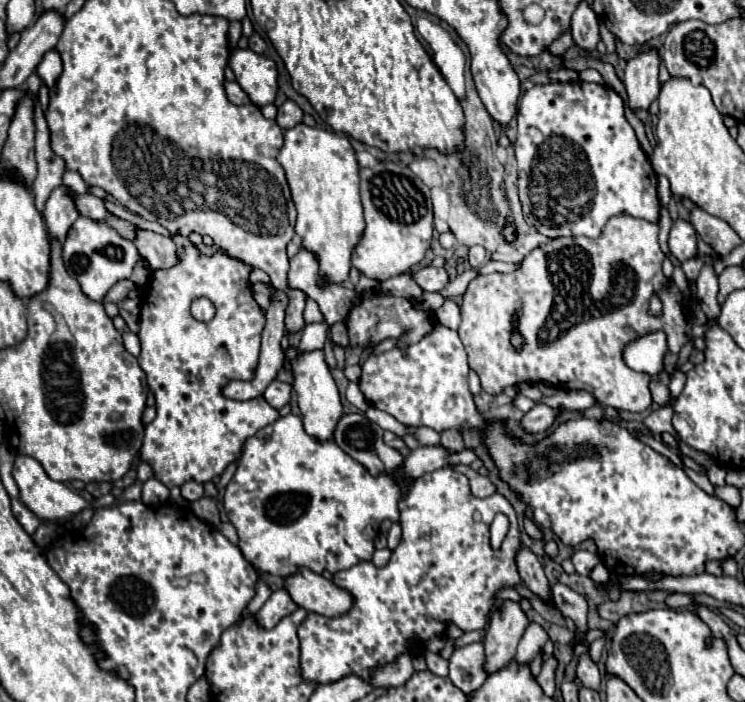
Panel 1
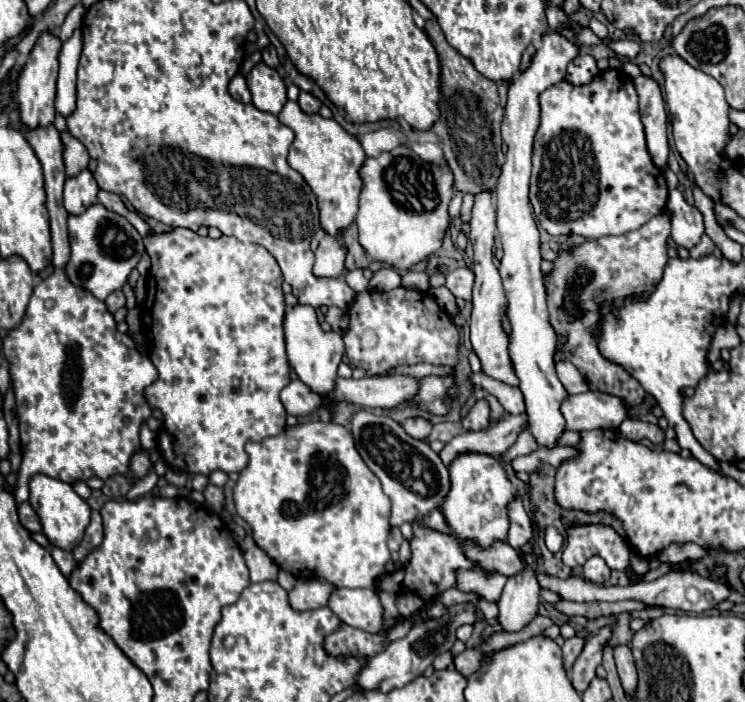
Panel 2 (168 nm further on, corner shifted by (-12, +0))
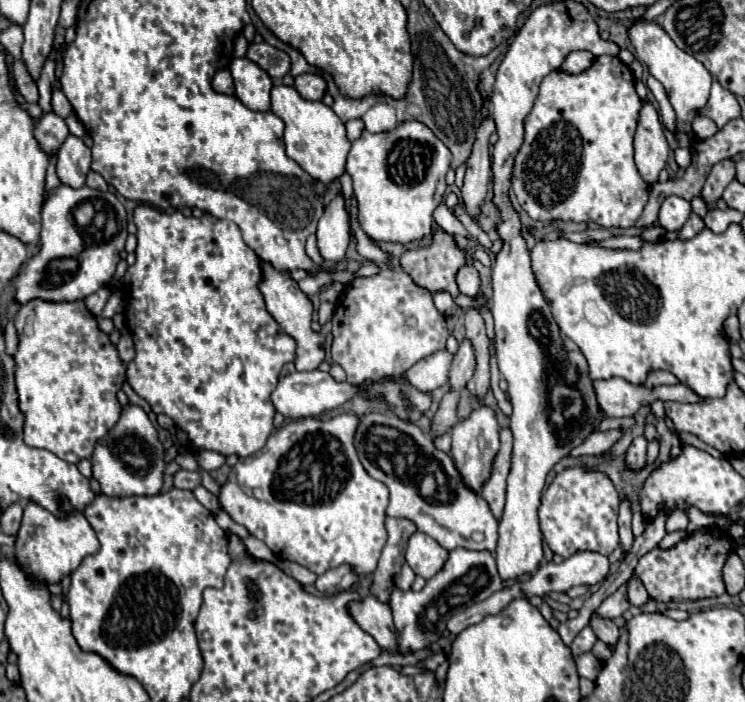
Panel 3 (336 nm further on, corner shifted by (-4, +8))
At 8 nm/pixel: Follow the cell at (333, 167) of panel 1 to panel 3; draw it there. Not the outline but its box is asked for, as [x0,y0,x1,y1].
[272,86,350,186]

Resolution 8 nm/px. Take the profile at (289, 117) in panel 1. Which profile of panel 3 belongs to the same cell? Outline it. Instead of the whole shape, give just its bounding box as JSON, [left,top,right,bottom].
[294,74,326,100]

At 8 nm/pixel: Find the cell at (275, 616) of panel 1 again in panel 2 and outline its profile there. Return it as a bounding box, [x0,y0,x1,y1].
[290,580,336,610]

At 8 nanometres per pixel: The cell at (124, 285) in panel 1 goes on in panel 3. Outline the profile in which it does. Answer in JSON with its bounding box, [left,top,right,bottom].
[86,286,110,316]

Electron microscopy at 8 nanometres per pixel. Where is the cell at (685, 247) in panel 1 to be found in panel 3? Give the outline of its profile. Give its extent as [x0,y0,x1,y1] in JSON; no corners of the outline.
[658,196,692,232]

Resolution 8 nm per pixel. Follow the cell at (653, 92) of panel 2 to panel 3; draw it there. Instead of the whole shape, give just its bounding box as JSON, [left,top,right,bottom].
[634,100,668,184]

